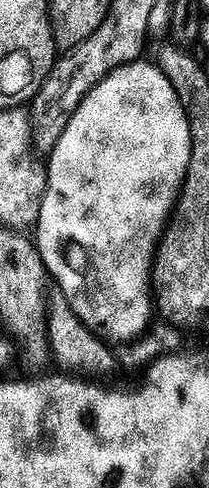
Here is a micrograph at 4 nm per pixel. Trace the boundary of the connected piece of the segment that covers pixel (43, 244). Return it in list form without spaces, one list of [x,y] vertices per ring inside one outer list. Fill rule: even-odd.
[[[145,59],[122,64],[87,94],[62,137],[51,149],[53,158],[47,161],[49,182],[35,226],[35,244],[41,250],[46,270],[61,294],[66,297],[75,285],[79,285],[77,279],[87,269],[83,263],[91,261],[97,267],[99,293],[119,293],[123,295],[123,301],[127,293],[127,301],[141,303],[143,323],[151,323],[145,315],[155,315],[155,299],[145,299],[145,296],[151,292],[153,259],[157,256],[157,247],[170,216],[166,209],[161,209],[161,189],[165,189],[165,181],[169,181],[169,201],[177,203],[191,163],[192,146],[189,117],[171,83],[156,64],[148,65]],[[109,181],[113,181],[117,189],[109,189]],[[129,189],[133,189],[137,197],[141,197],[141,189],[153,189],[153,197],[157,197],[157,201],[117,201],[117,197],[109,201],[109,193],[129,197]]]

